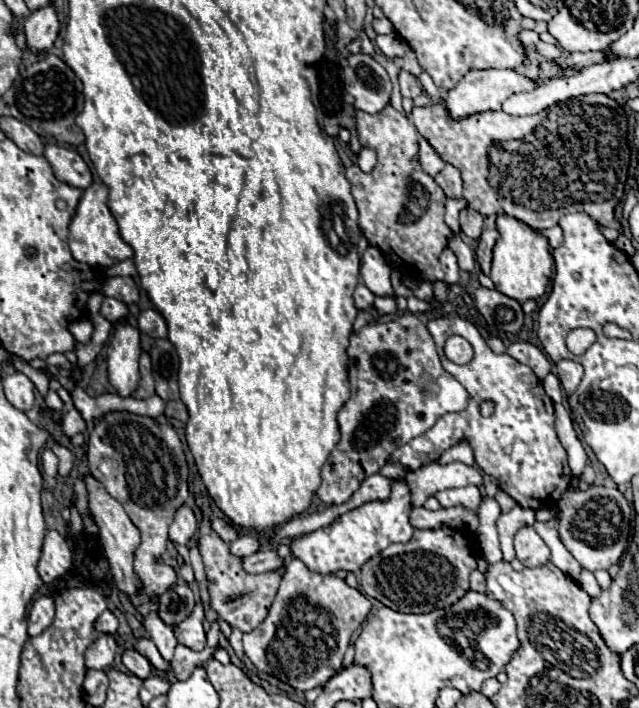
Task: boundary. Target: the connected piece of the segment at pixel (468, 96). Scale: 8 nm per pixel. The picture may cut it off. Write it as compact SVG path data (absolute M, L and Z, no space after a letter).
M543 61L539 65L539 75L537 79L529 79L513 69L485 69L485 71L469 71L455 89L451 89L447 93L447 99L445 99L445 105L449 109L449 113L459 119L459 117L465 117L465 115L473 115L473 113L481 113L481 111L501 111L501 103L511 95L511 93L521 93L521 91L529 91L529 89L535 89L539 85L543 85L547 79L553 79L553 77L571 77L573 73L579 73L579 69L575 67L565 67L561 69L559 63L555 61Z

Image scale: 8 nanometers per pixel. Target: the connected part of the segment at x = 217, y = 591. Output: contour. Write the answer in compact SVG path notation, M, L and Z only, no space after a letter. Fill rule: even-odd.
M199 477L195 479L195 489L197 489L197 505L201 507L205 515L199 529L199 551L201 551L207 579L209 579L211 605L219 613L219 617L225 619L231 627L239 627L241 631L253 631L267 617L281 577L275 571L259 573L259 575L251 575L243 571L241 557L231 555L229 545L221 541L221 537L217 537L209 525L209 497L205 495L205 485L201 483Z

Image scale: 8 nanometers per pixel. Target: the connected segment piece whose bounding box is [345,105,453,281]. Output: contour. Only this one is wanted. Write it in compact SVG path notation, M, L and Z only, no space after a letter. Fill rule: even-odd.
M391 105L381 109L381 113L369 115L365 111L357 111L357 137L363 147L369 147L377 153L377 165L371 173L363 173L359 167L347 169L345 177L351 183L351 195L359 209L359 227L363 229L367 241L377 245L381 251L391 255L397 251L397 263L401 261L401 269L411 271L411 277L417 281L437 281L443 279L443 271L439 267L439 255L447 247L451 239L451 229L447 227L445 215L445 193L435 183L433 177L425 175L419 165L419 149L417 149L417 129L411 119ZM413 183L419 183L429 193L429 205L425 213L413 223L401 223L399 215L405 211L409 203L409 191Z

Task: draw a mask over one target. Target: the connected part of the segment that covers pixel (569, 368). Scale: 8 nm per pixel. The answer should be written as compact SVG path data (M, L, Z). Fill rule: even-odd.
M569 359L557 361L555 367L557 367L557 375L559 375L559 379L561 379L561 385L563 385L565 393L567 393L567 395L573 393L575 387L579 385L579 381L581 381L583 367L581 367L579 363L575 363L575 361L569 361Z

